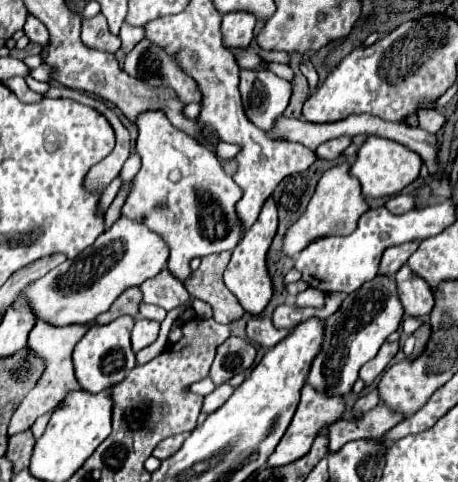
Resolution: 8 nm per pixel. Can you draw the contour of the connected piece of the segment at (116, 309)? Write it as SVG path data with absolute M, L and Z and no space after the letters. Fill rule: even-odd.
M131 287L127 291L123 291L117 301L111 305L109 311L101 313L97 317L97 323L109 323L113 319L117 319L119 315L137 315L139 309L139 301L141 301L141 291L139 287Z

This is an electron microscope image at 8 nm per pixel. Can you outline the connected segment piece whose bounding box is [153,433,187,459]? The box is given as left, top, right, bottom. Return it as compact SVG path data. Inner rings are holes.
M179 433L179 435L175 435L175 437L163 439L163 441L155 447L153 455L155 455L157 459L167 459L167 457L175 455L175 453L181 449L181 445L183 445L185 439L187 439L187 433Z

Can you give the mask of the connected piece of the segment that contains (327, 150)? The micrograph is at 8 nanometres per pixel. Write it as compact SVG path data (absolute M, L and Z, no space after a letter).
M337 137L337 139L331 139L327 143L321 143L321 147L315 149L315 155L317 159L337 159L341 155L341 151L351 143L351 137Z

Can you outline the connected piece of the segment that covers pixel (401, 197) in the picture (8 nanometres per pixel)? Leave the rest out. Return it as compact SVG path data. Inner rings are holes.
M399 193L399 195L391 197L391 199L385 203L385 207L387 207L389 211L393 211L393 213L405 213L405 211L409 211L409 209L415 207L415 201L413 201L411 195Z

